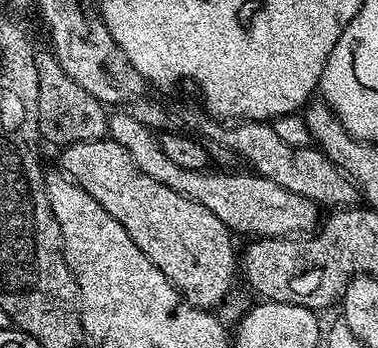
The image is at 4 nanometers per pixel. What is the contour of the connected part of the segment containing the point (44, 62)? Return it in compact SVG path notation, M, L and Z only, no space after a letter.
M47 48L36 49L37 88L39 89L39 133L44 143L52 142L56 148L92 142L108 137L109 110L99 102L61 64L55 59L54 53Z

